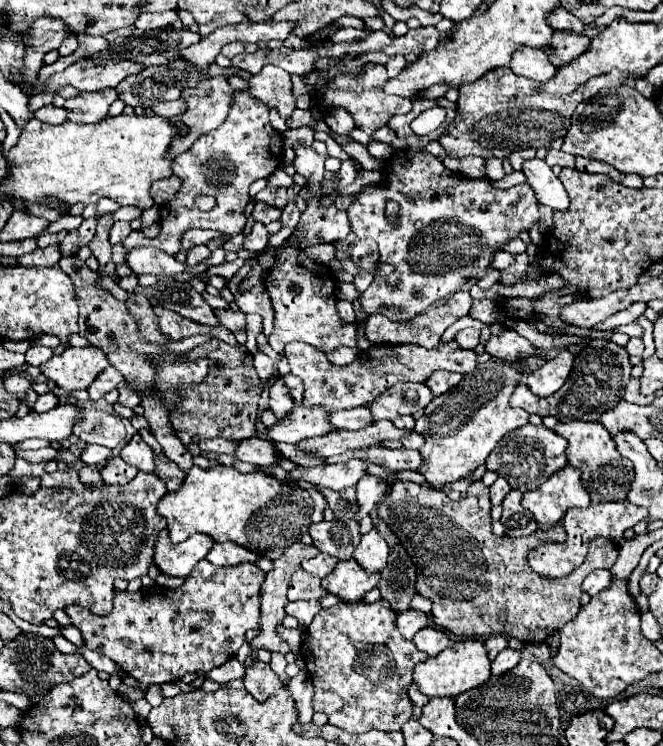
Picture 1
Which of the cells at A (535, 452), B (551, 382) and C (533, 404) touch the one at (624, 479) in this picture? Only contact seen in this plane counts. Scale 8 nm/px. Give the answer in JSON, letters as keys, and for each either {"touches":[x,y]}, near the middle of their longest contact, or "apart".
{"A":{"touches":[567,444]},"B":"apart","C":{"touches":[577,420]}}

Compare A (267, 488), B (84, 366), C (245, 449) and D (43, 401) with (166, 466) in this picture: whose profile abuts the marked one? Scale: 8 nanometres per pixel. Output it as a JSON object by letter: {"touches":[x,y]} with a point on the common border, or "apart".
{"A":{"touches":[181,484]},"B":"apart","C":"apart","D":"apart"}

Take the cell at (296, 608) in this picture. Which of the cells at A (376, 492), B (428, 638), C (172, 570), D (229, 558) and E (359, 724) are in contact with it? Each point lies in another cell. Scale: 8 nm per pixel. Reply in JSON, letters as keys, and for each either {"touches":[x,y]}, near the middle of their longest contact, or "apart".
{"A":"apart","B":"apart","C":"apart","D":"apart","E":{"touches":[312,620]}}

